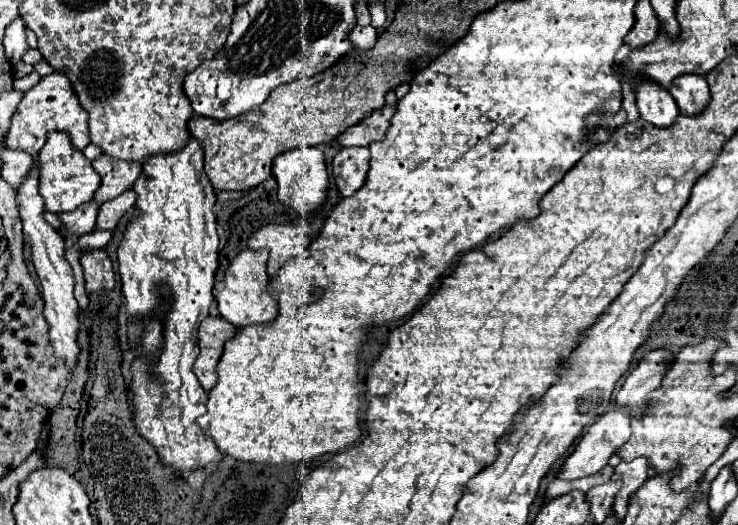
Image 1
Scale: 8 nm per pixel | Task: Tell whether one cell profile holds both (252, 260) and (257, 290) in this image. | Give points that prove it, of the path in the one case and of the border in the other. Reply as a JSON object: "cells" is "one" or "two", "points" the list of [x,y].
{"cells":"one","points":[[262,285]]}

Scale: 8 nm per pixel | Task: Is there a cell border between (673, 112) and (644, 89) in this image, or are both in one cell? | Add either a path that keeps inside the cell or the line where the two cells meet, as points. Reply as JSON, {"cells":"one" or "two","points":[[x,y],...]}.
{"cells":"one","points":[[659,119],[652,92]]}

